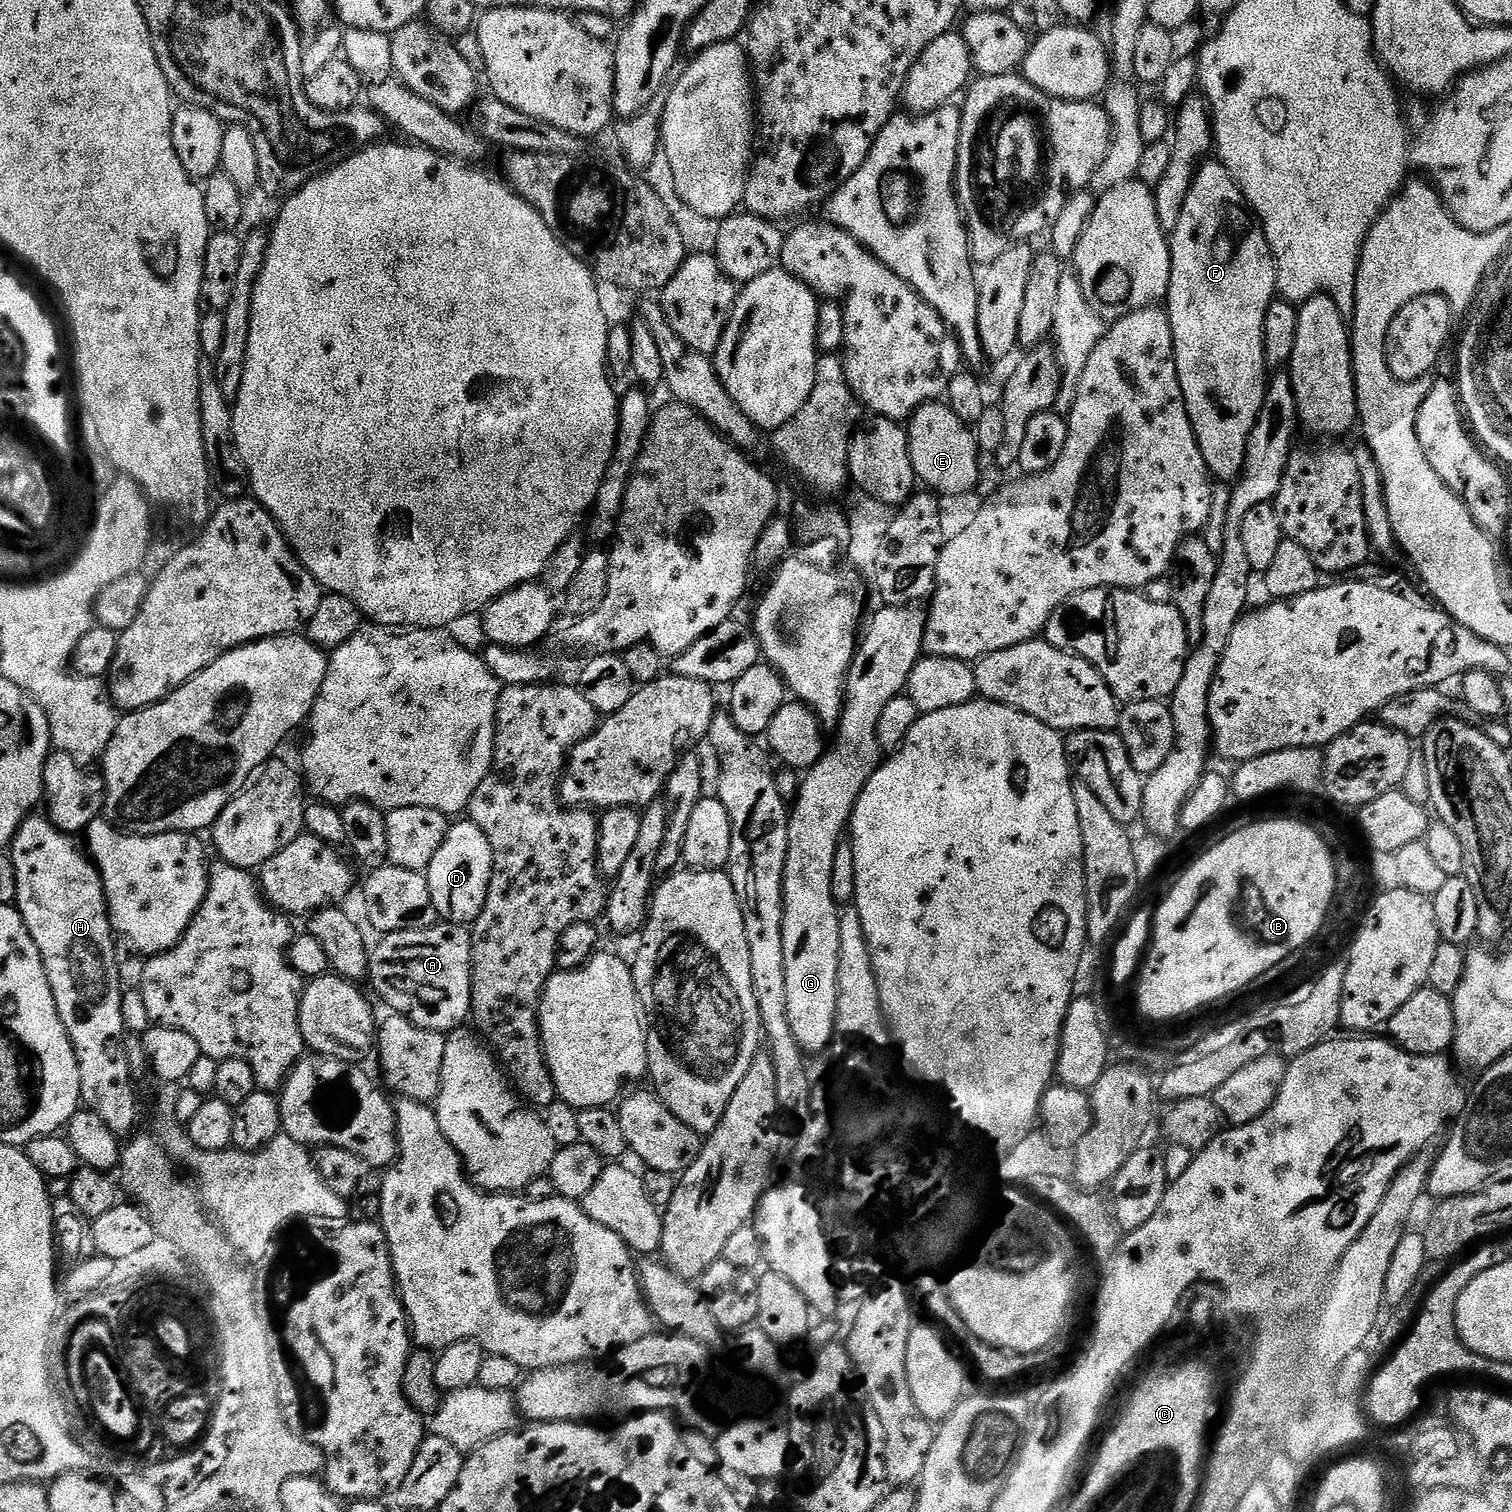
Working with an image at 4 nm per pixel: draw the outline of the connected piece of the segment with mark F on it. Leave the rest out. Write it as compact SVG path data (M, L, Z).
M1209 159L1197 168L1190 194L1186 194L1186 206L1182 206L1182 218L1178 218L1178 226L1170 234L1170 247L1172 273L1166 311L1174 338L1178 382L1209 473L1217 481L1232 482L1244 465L1246 442L1250 430L1254 430L1258 410L1262 410L1264 390L1270 379L1270 365L1264 359L1264 327L1266 310L1270 310L1270 302L1277 299L1278 293L1276 259L1272 257L1264 227L1248 207L1248 199L1236 185L1236 179L1219 159Z

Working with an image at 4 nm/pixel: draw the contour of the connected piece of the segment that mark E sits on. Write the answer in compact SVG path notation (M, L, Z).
M944 402L924 404L913 412L906 424L910 462L916 471L916 479L925 489L936 494L956 495L971 492L977 487L982 471L982 453L976 447L973 429L954 414Z

